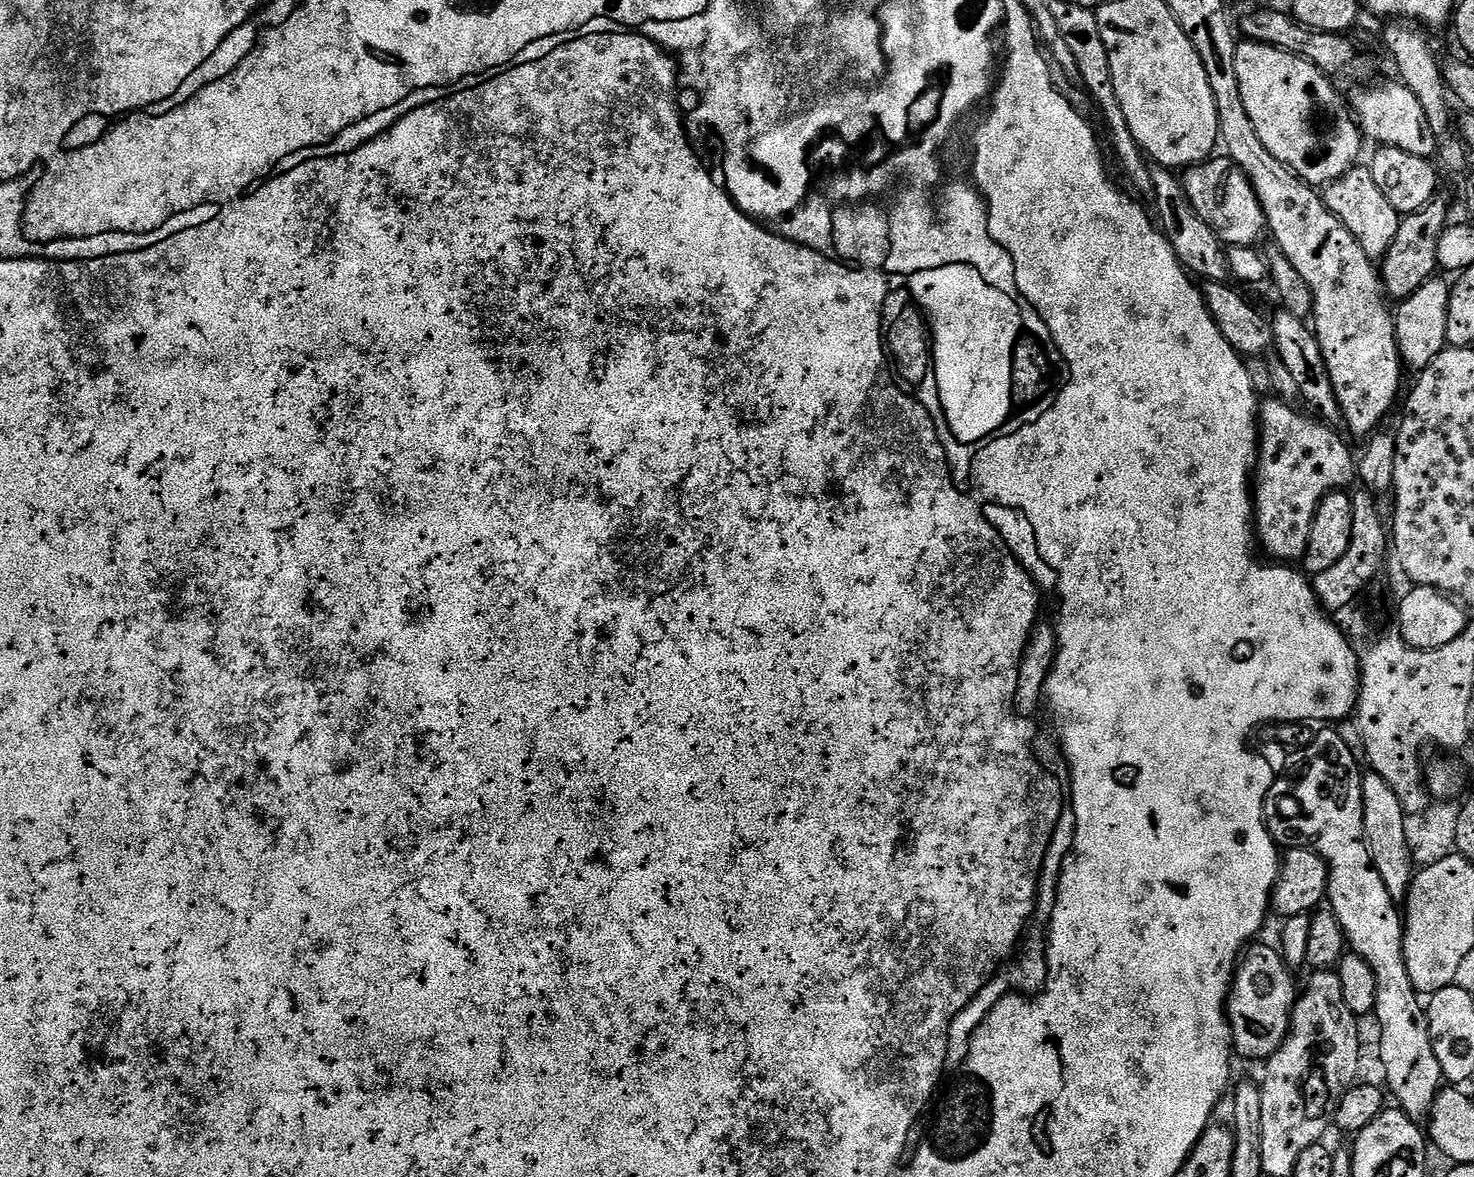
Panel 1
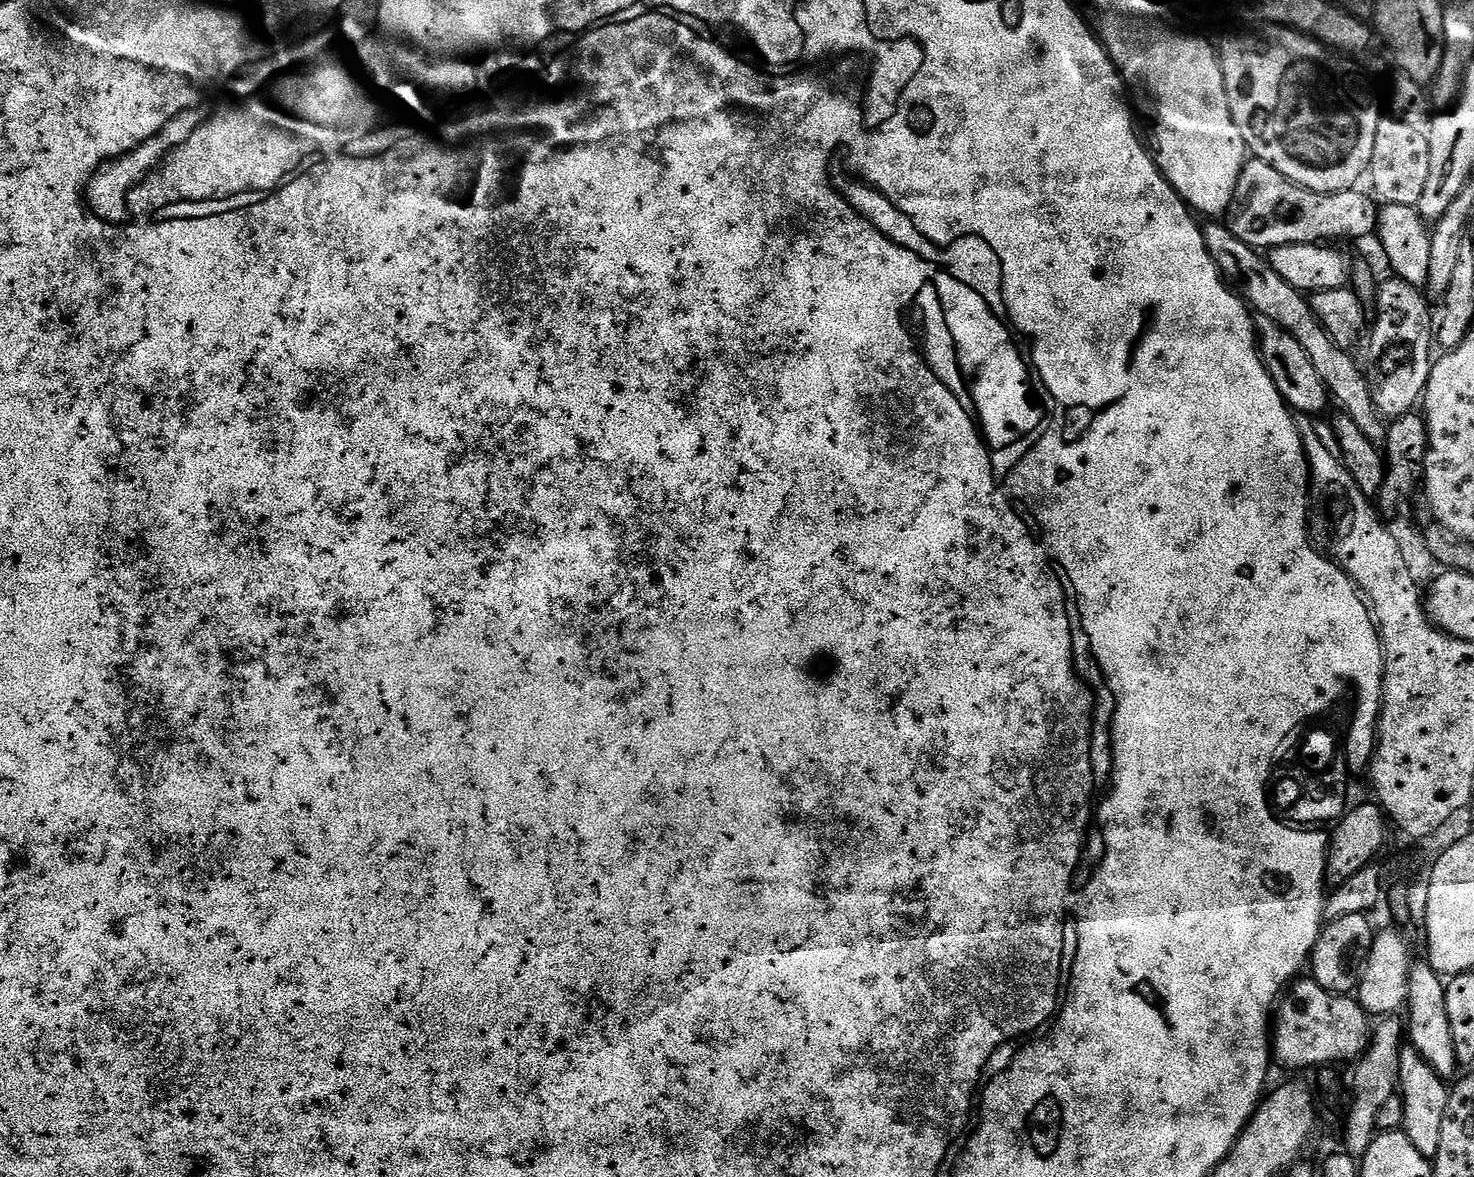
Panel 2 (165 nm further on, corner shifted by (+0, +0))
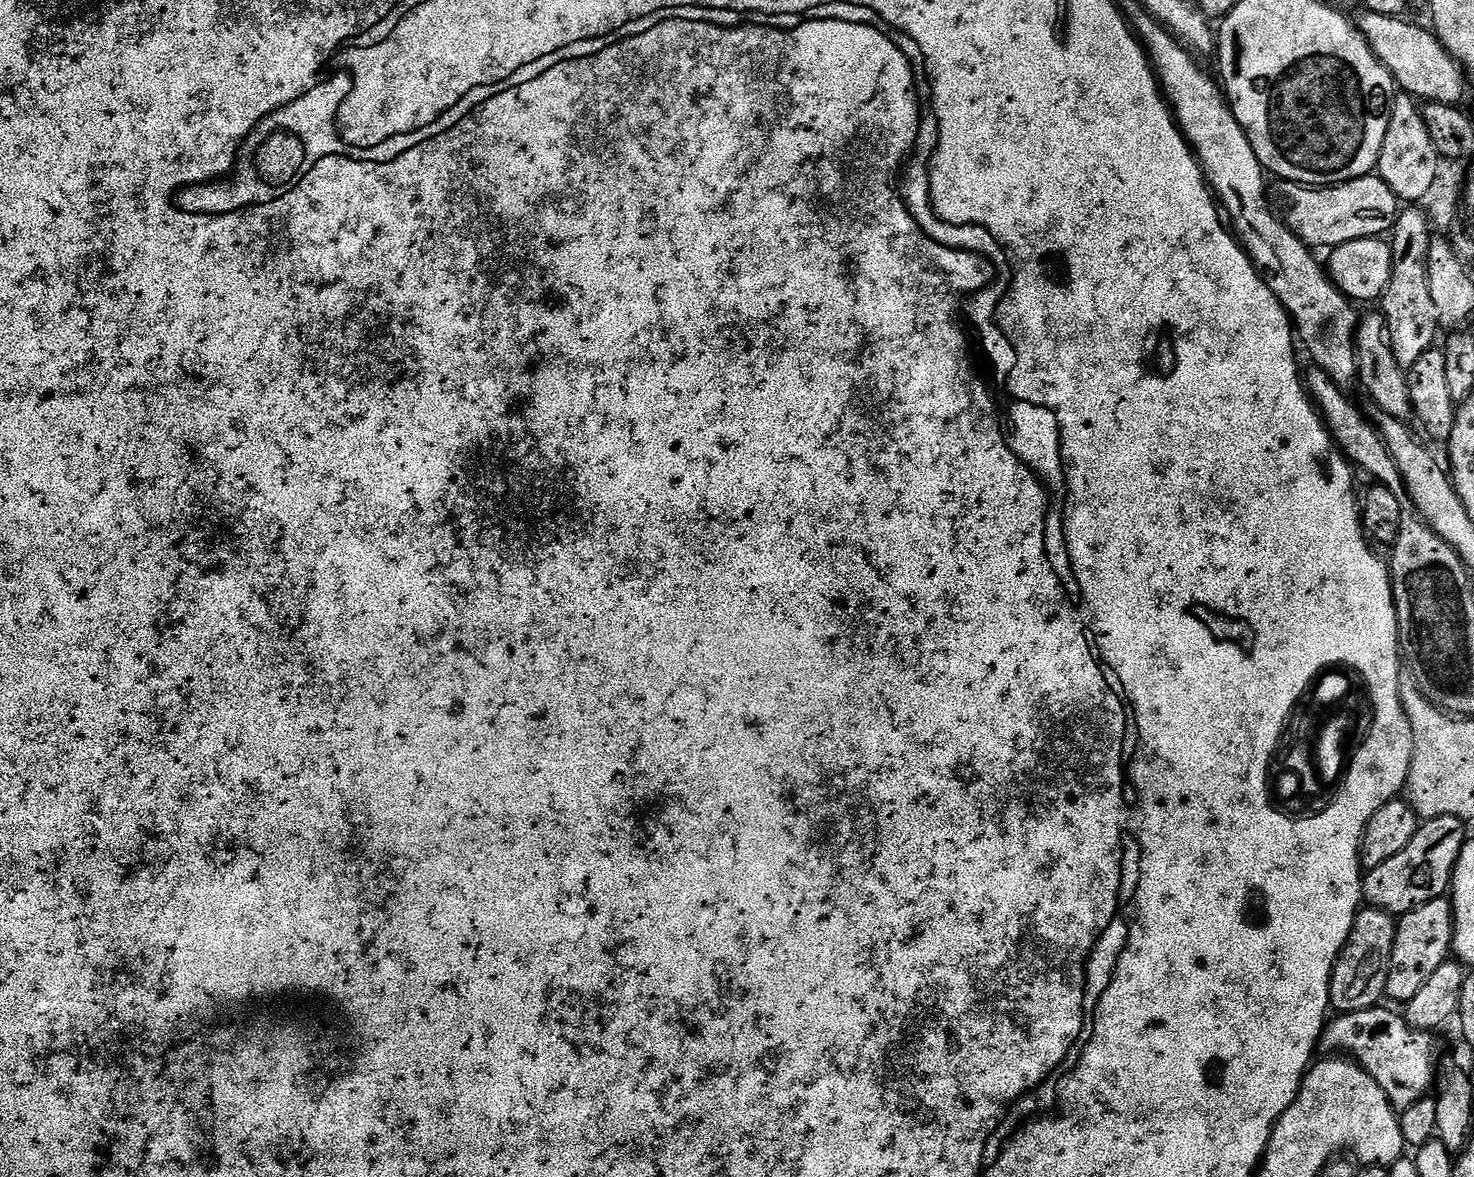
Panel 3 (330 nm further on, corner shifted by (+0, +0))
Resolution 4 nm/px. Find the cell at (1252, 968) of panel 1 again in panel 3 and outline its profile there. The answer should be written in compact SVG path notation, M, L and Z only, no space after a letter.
M1384 1007L1333 1015L1324 1025L1319 1047L1328 1051L1325 1053L1343 1054L1362 1065L1370 1078L1382 1086L1392 1107L1403 1110L1429 1095L1434 1084L1436 1048L1432 1045L1433 1037L1429 1033L1417 1032L1399 1011L1391 1012Z

